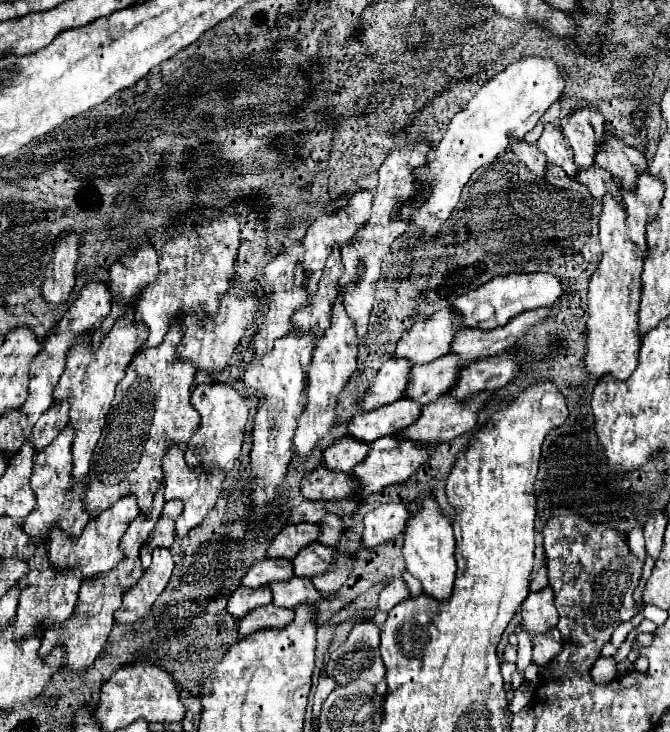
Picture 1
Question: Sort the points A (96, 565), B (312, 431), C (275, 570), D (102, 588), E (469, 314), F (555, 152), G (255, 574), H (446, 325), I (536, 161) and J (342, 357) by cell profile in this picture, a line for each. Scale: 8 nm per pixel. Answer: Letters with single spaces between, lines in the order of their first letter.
A
B J
C G
D
E
F
H
I

